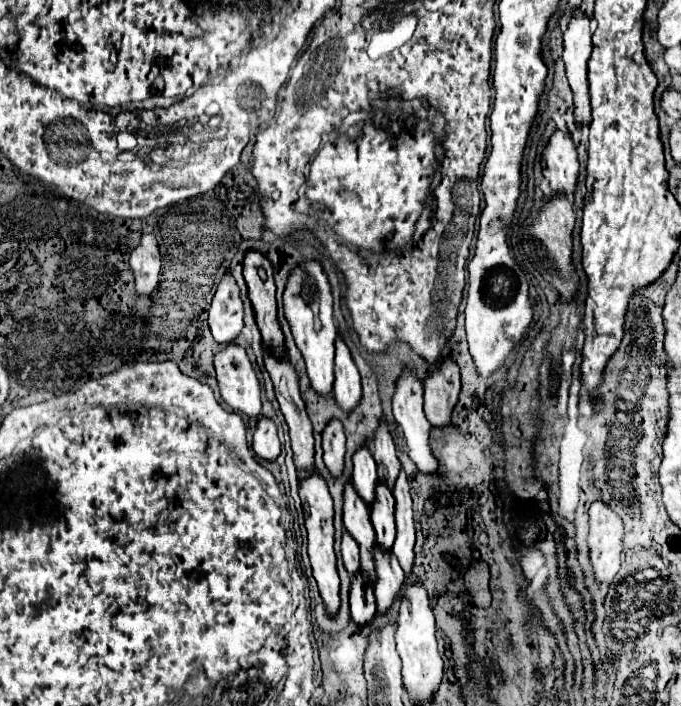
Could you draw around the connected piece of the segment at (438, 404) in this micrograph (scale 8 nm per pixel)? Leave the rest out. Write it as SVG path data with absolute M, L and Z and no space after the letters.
M445 360L437 372L425 380L425 416L431 426L451 424L453 408L459 400L461 380L453 360Z

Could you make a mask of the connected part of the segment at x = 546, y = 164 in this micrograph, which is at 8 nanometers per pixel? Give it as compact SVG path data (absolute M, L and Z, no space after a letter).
M555 132L543 152L543 176L549 180L553 194L573 196L579 180L579 160L571 136Z

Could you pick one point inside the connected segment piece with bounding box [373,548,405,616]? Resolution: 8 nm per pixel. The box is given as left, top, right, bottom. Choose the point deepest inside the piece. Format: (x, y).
(391, 577)

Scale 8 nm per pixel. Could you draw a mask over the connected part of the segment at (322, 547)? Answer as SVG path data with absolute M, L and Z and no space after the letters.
M317 470L299 484L299 496L301 496L303 512L305 512L305 528L309 536L309 558L313 566L313 578L319 584L319 592L321 592L327 614L335 616L341 606L341 598L339 598L341 580L335 568L335 552L333 552L333 500L331 500L325 480L317 474Z

